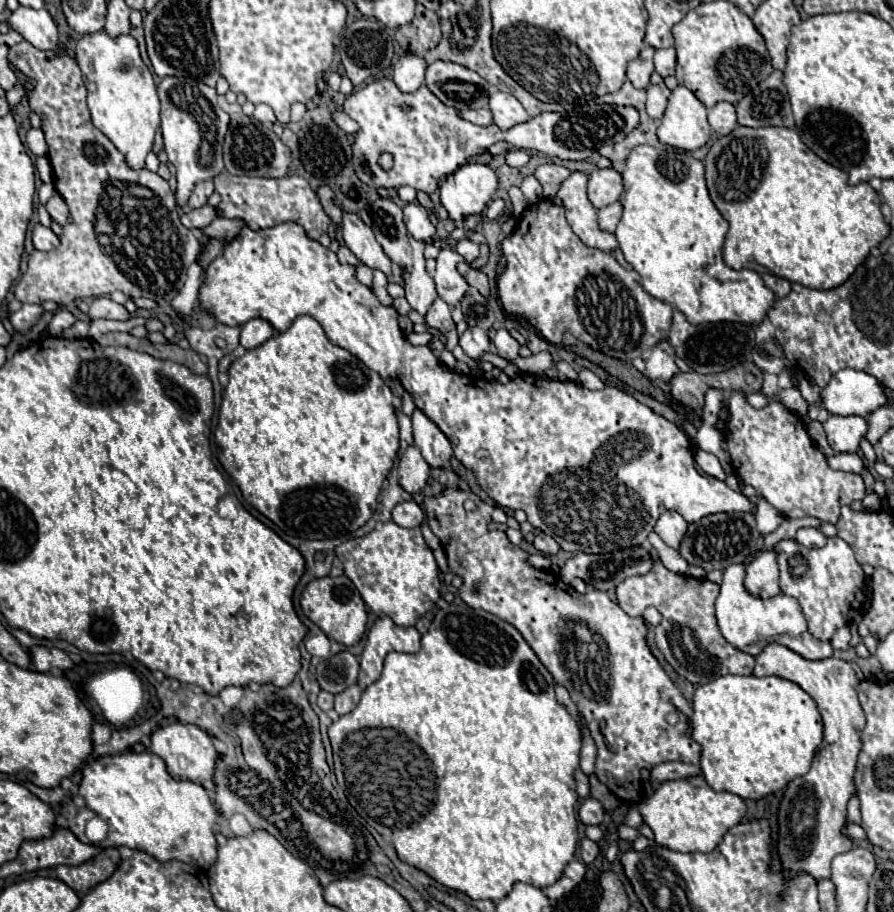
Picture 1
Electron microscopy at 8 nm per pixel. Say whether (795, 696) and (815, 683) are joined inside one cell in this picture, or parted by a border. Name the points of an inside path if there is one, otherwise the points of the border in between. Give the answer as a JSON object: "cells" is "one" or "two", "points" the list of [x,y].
{"cells":"two","points":[[761,677],[775,675],[799,684],[817,703],[824,725]]}

